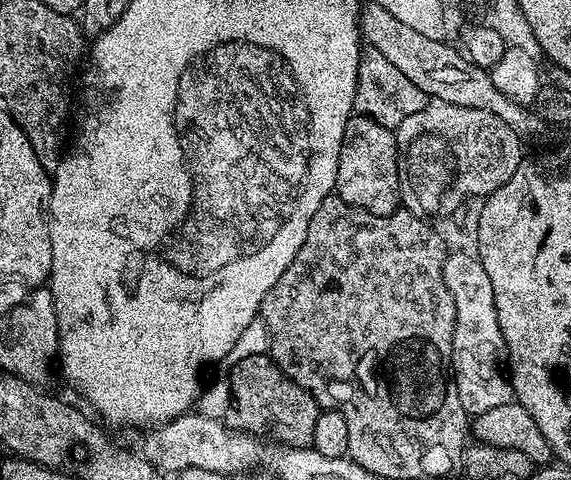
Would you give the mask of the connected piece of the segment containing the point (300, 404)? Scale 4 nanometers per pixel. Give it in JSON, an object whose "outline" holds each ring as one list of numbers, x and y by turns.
{"outline":[[252,354,252,358,240,358,228,369,230,381,229,419,233,427,251,434,271,432,273,439,283,446,310,446,312,434,316,431,316,418,320,406,314,396,304,390,284,370,280,370,277,362,269,354,261,356]]}

